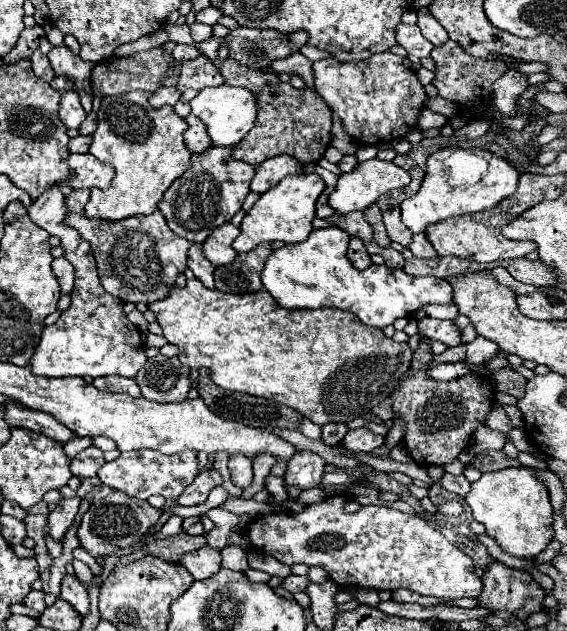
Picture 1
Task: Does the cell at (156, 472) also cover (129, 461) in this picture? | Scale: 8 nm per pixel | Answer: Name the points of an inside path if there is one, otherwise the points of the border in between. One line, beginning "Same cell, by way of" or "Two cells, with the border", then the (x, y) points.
Same cell, by way of (155, 473)

